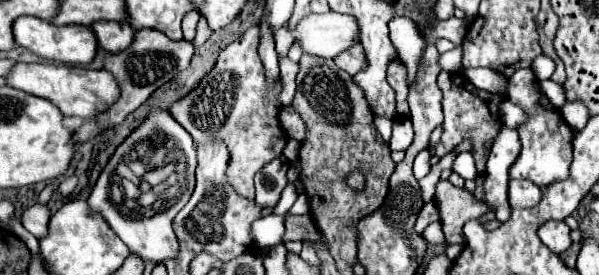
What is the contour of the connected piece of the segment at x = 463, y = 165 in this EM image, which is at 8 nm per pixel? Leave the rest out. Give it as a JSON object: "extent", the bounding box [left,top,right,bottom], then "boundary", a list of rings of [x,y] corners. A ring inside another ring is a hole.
{"extent":[453,152,477,180],"boundary":[[[461,152],[453,164],[453,172],[463,176],[465,180],[477,178],[477,168],[475,168],[475,158],[471,152]]]}

